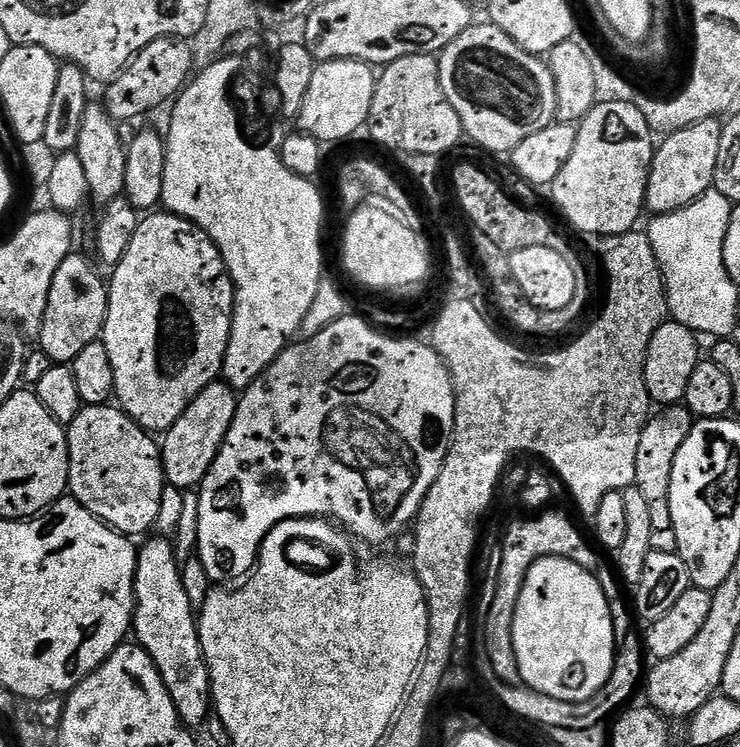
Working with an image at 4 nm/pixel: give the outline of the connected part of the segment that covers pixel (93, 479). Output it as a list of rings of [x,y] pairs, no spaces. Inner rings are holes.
[[[90,404],[81,407],[78,418],[74,418],[74,422],[67,425],[68,433],[68,492],[71,499],[78,501],[82,506],[86,506],[86,510],[90,510],[90,514],[94,514],[103,524],[108,524],[116,531],[121,532],[129,538],[137,538],[143,532],[152,532],[156,527],[156,519],[158,518],[158,510],[162,501],[163,488],[166,485],[164,479],[164,462],[162,459],[162,448],[159,443],[156,444],[151,435],[145,432],[132,421],[128,415],[120,411],[119,407],[109,406],[108,404]]]

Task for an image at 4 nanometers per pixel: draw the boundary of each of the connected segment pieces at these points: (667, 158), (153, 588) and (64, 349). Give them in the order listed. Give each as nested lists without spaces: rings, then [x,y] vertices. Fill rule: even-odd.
[[[719,119],[694,122],[677,132],[667,133],[652,153],[644,203],[649,213],[664,216],[679,208],[703,201],[714,188],[714,170],[718,166],[718,146],[722,143]]]
[[[168,538],[152,540],[136,553],[134,574],[134,598],[136,609],[132,611],[132,632],[135,643],[150,654],[170,698],[180,715],[180,723],[189,730],[196,730],[204,723],[208,712],[213,711],[212,679],[208,673],[208,661],[200,645],[198,618],[186,598],[186,586],[182,586],[181,565],[175,558],[173,541]]]
[[[77,254],[67,256],[59,266],[57,273],[54,274],[53,285],[50,286],[44,321],[38,335],[39,351],[50,354],[53,364],[71,365],[72,360],[78,358],[78,354],[82,354],[82,350],[86,350],[86,346],[90,346],[90,342],[101,339],[107,313],[108,285],[105,277],[102,278],[96,273],[95,266],[86,257],[77,256]]]

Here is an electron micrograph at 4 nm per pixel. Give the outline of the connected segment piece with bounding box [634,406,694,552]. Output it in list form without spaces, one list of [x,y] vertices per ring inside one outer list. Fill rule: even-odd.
[[[664,406],[649,419],[638,442],[638,466],[635,488],[642,490],[650,509],[650,546],[653,552],[676,552],[674,518],[670,518],[670,473],[674,470],[674,458],[682,450],[682,442],[690,434],[694,417],[687,407]]]

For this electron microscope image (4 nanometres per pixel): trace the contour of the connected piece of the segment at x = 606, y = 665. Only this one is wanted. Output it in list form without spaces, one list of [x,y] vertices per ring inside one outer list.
[[[543,556],[541,560],[533,560],[532,564],[525,571],[524,581],[520,587],[518,594],[518,602],[514,610],[514,622],[512,623],[512,637],[514,638],[514,654],[516,655],[516,670],[519,679],[523,681],[527,687],[533,688],[538,694],[549,696],[550,698],[558,698],[562,702],[574,702],[575,704],[585,704],[588,700],[592,700],[595,696],[601,695],[608,687],[608,679],[610,678],[614,666],[616,665],[616,650],[618,647],[618,631],[616,632],[616,624],[612,621],[612,608],[608,605],[608,596],[604,593],[602,585],[596,581],[598,578],[596,572],[588,572],[582,566],[578,566],[574,562],[570,562],[566,558],[558,558],[557,556]]]

